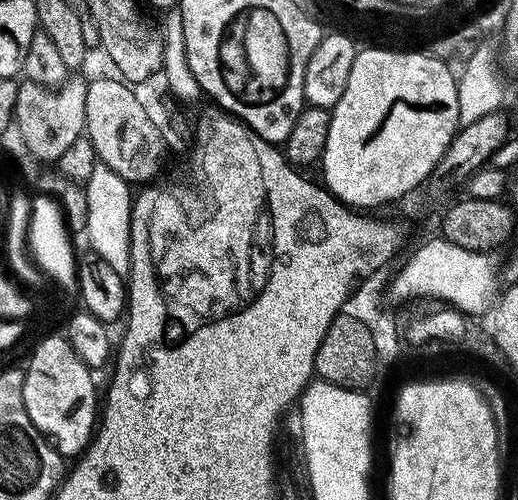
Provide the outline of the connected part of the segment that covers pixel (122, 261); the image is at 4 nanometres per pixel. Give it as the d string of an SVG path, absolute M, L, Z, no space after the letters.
M98 163L92 176L84 185L88 203L88 221L85 223L90 236L91 252L106 261L110 269L122 278L127 278L132 267L131 217L134 195L131 186L112 169Z

